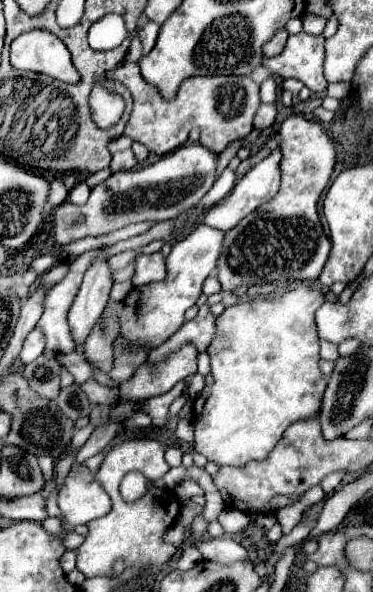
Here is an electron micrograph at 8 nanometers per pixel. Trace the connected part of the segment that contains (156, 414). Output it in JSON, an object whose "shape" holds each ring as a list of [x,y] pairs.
{"shape":[[[179,382],[173,390],[169,390],[167,394],[161,394],[161,396],[155,396],[155,398],[149,398],[143,402],[141,410],[147,412],[153,420],[153,426],[155,428],[165,428],[165,430],[171,430],[175,432],[177,428],[177,422],[179,422],[179,416],[169,416],[169,406],[171,402],[181,396],[185,392],[185,382]]]}

